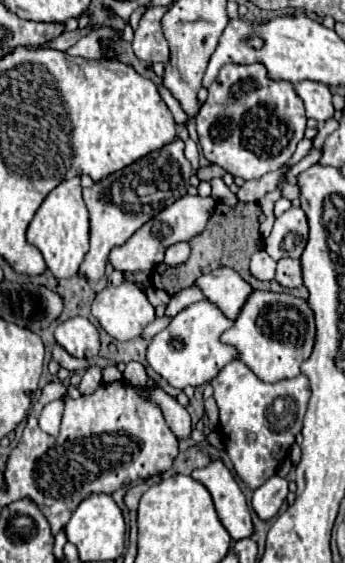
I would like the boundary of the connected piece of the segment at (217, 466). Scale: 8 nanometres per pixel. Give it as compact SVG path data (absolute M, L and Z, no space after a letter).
M213 461L203 469L193 469L191 477L209 489L219 521L233 541L241 541L253 535L253 521L245 495L221 461Z

